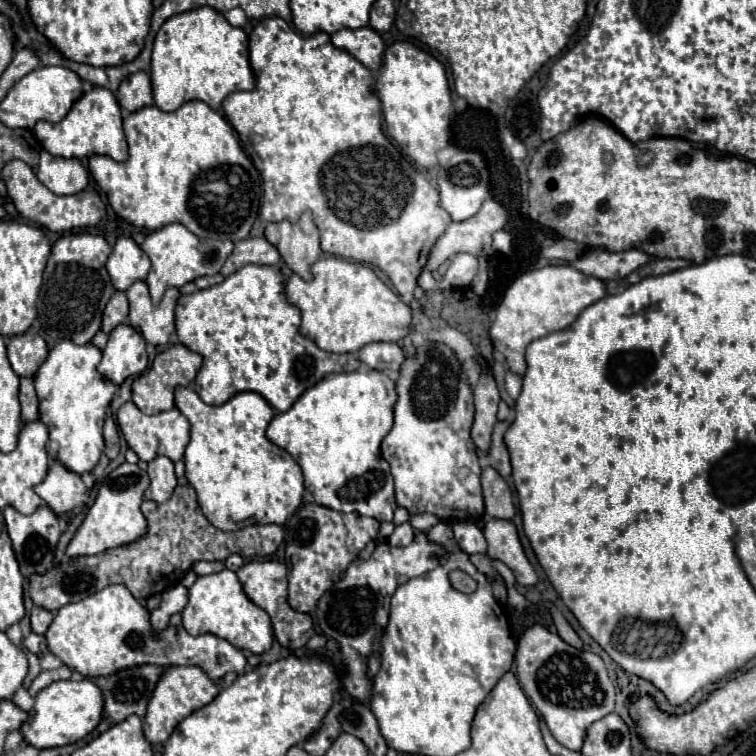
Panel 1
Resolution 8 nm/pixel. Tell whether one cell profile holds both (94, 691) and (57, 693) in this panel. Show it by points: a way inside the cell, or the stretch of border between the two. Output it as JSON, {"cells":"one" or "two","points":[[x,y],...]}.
{"cells":"one","points":[[92,693]]}

